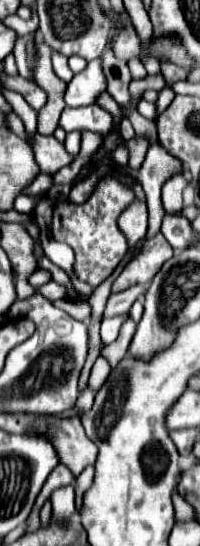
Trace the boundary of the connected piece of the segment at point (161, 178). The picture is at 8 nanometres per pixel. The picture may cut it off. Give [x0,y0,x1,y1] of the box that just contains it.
[130,143,183,235]

